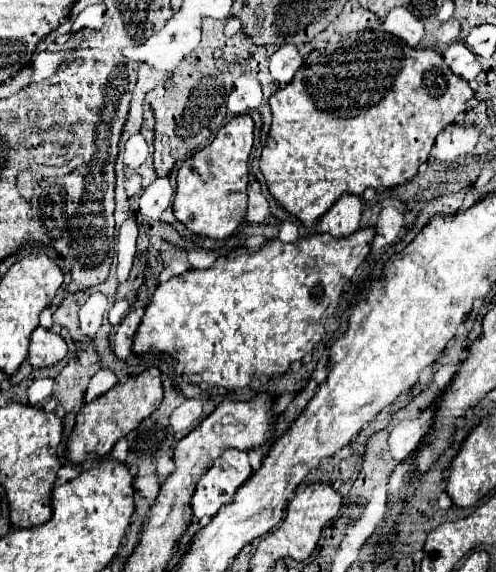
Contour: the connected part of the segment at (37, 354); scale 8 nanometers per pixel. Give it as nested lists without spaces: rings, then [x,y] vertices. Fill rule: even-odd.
[[[38,327],[32,333],[32,341],[30,341],[30,353],[28,353],[28,361],[34,369],[40,367],[50,367],[56,365],[60,359],[66,357],[66,343],[60,335],[56,335],[50,329]]]

